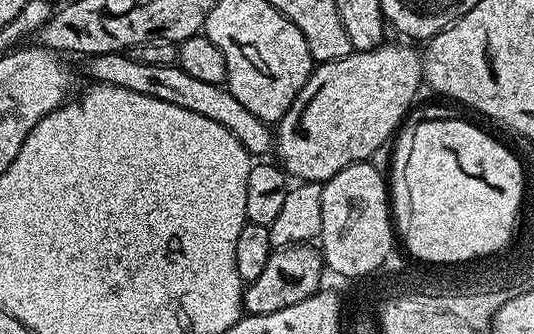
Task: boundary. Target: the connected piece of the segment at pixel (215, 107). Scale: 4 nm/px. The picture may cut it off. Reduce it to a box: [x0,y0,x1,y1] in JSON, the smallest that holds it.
[83,52,274,158]

